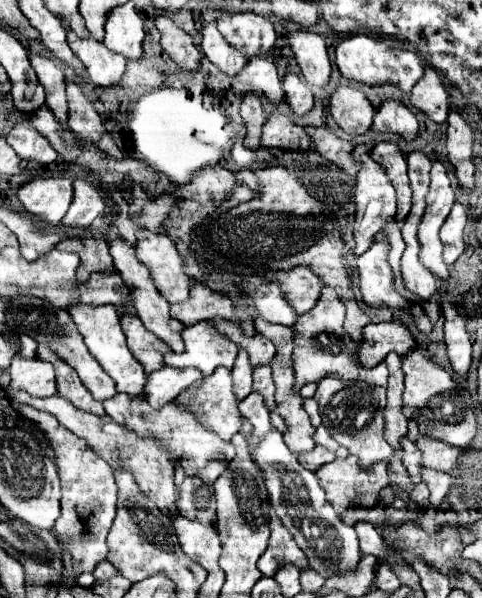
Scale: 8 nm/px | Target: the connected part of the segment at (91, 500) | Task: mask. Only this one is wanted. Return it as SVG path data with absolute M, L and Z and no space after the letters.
M19 405L19 413L29 419L37 431L45 433L48 441L48 453L59 467L61 477L61 517L55 523L57 539L67 547L71 563L77 575L91 573L99 561L107 555L107 533L115 519L117 503L117 485L111 465L103 461L83 439L78 438L69 429L61 427L59 421L45 411L33 409L31 405Z

